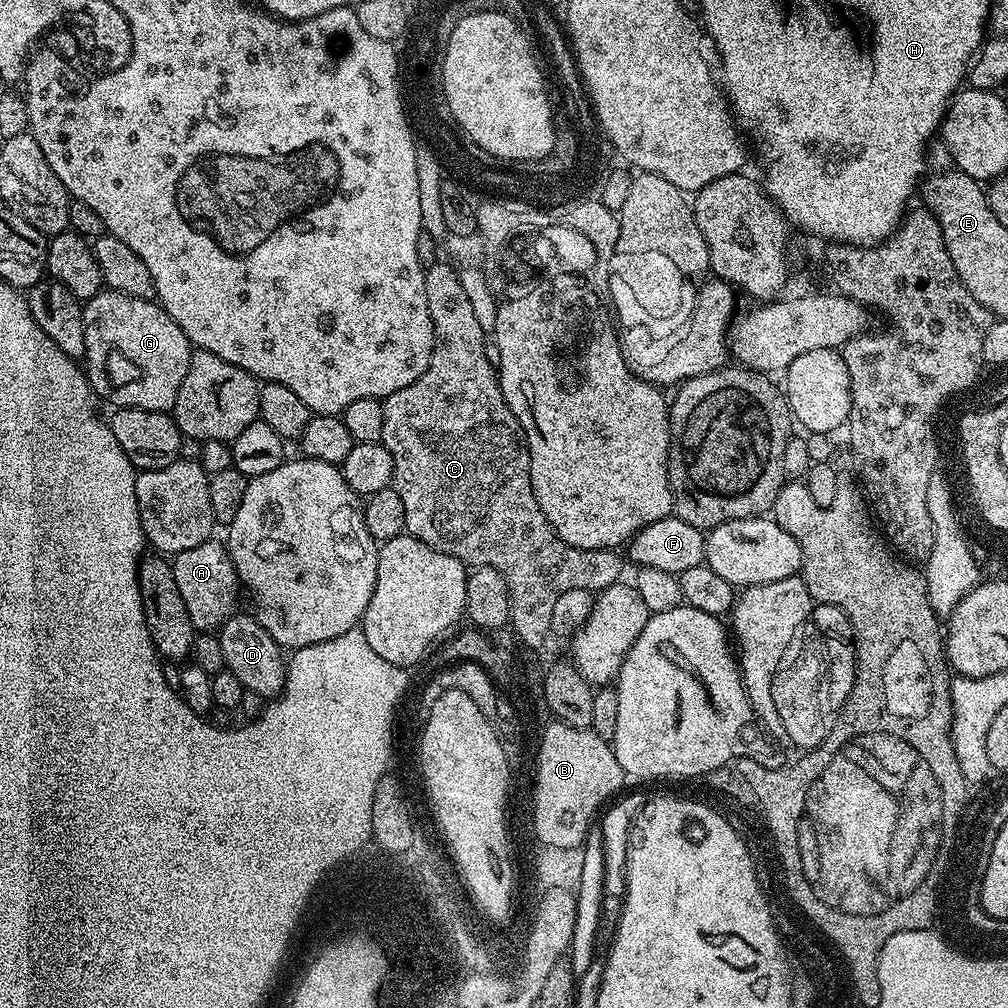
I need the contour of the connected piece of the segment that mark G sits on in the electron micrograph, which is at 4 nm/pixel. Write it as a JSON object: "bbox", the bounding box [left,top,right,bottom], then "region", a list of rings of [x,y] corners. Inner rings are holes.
{"bbox":[82,290,194,412],"region":[[[102,290],[83,305],[84,355],[82,367],[97,397],[105,396],[116,408],[141,408],[151,412],[168,412],[178,398],[178,386],[190,370],[194,346],[182,334],[182,326],[166,314],[156,300],[130,298],[121,292]]]}

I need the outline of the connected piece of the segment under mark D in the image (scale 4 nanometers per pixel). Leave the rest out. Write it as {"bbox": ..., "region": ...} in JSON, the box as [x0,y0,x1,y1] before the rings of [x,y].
{"bbox":[218,610,288,698],"region":[[[243,610],[228,617],[218,629],[222,658],[226,671],[234,674],[244,688],[245,693],[263,698],[276,698],[284,690],[284,679],[288,673],[286,656],[278,642],[266,634],[266,630],[256,620],[255,615],[248,616]]]}

